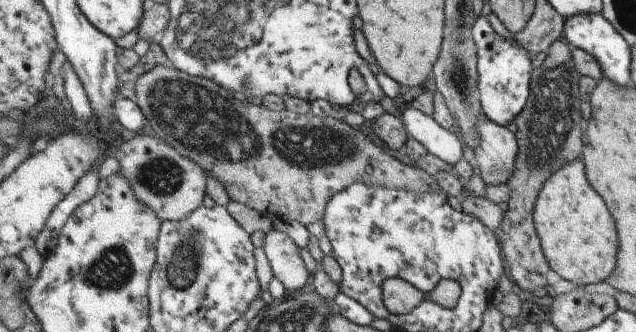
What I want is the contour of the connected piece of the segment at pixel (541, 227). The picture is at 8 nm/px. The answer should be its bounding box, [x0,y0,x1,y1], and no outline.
[534,159,615,285]

